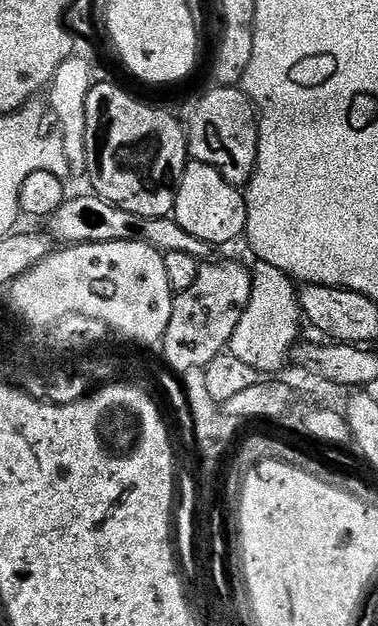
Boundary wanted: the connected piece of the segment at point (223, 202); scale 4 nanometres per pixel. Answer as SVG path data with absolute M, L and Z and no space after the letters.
M186 161L181 183L177 186L177 199L171 217L183 232L191 232L195 240L203 240L210 248L225 246L244 235L247 224L245 196L238 187L232 186L211 164Z

